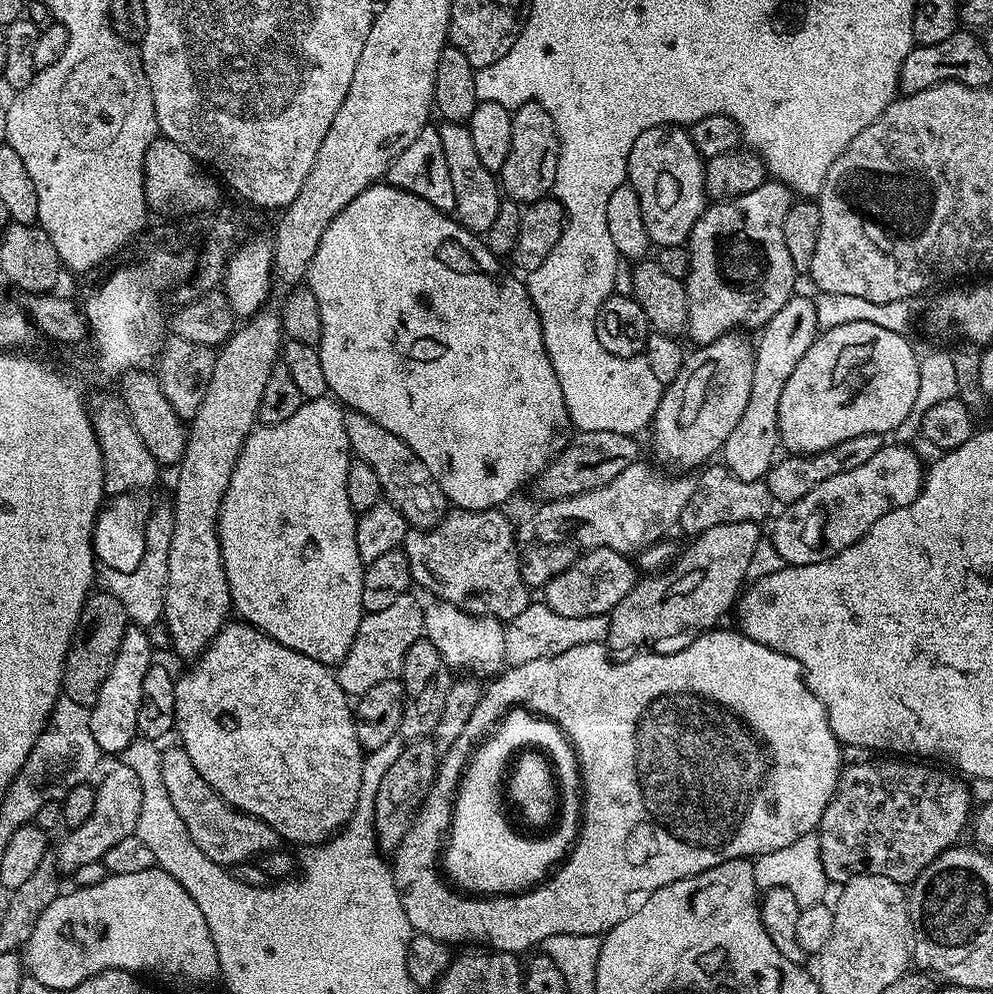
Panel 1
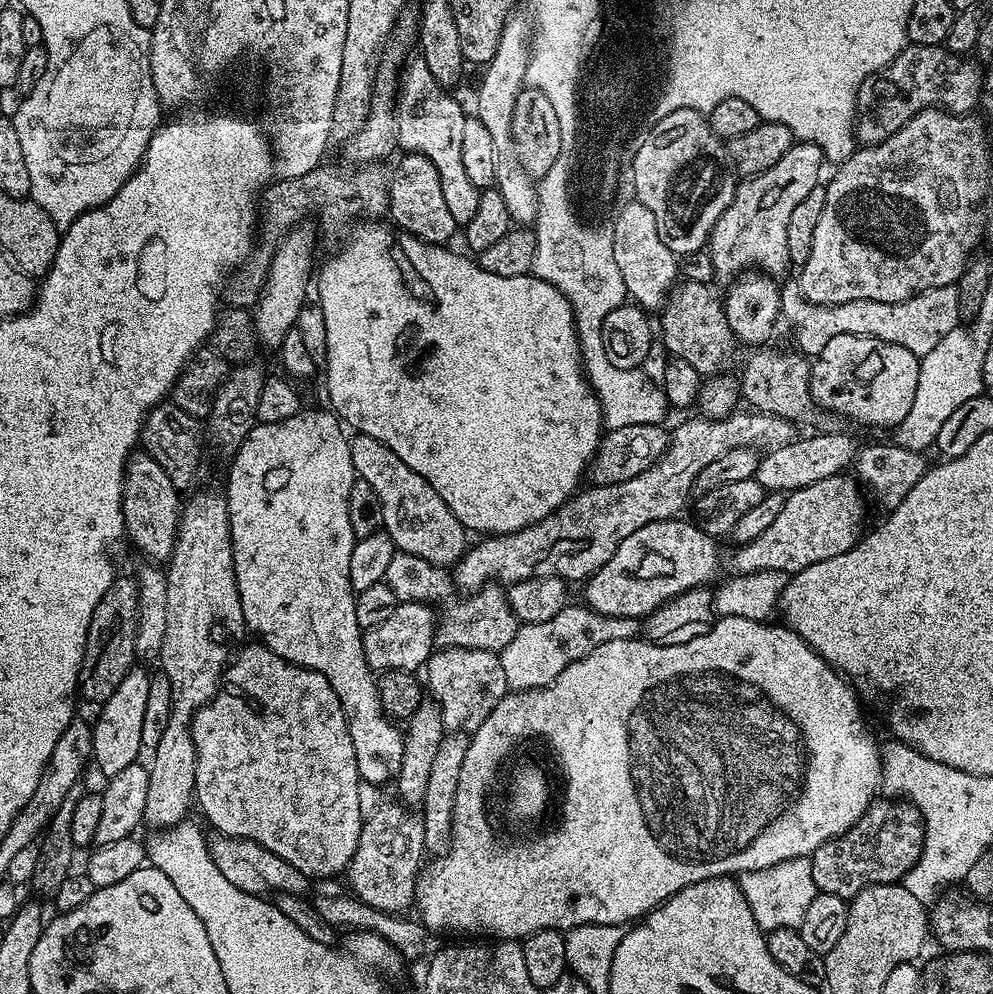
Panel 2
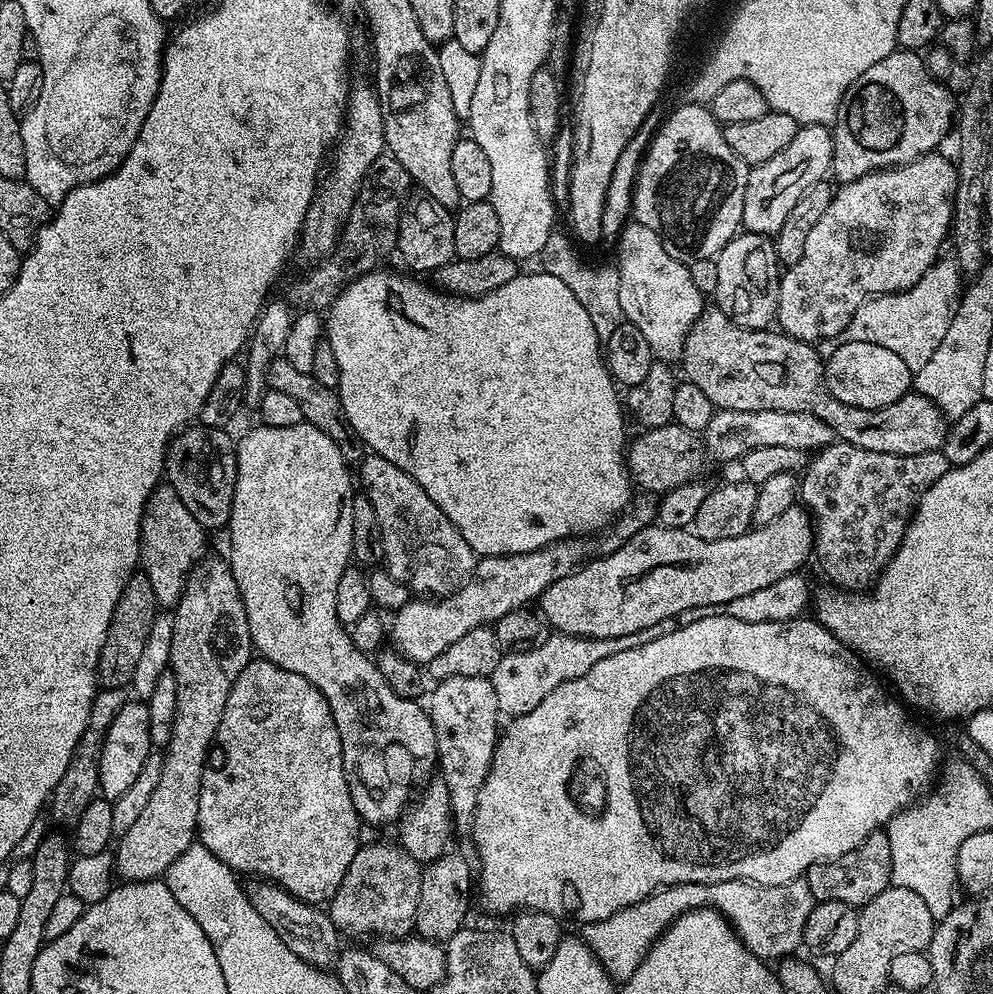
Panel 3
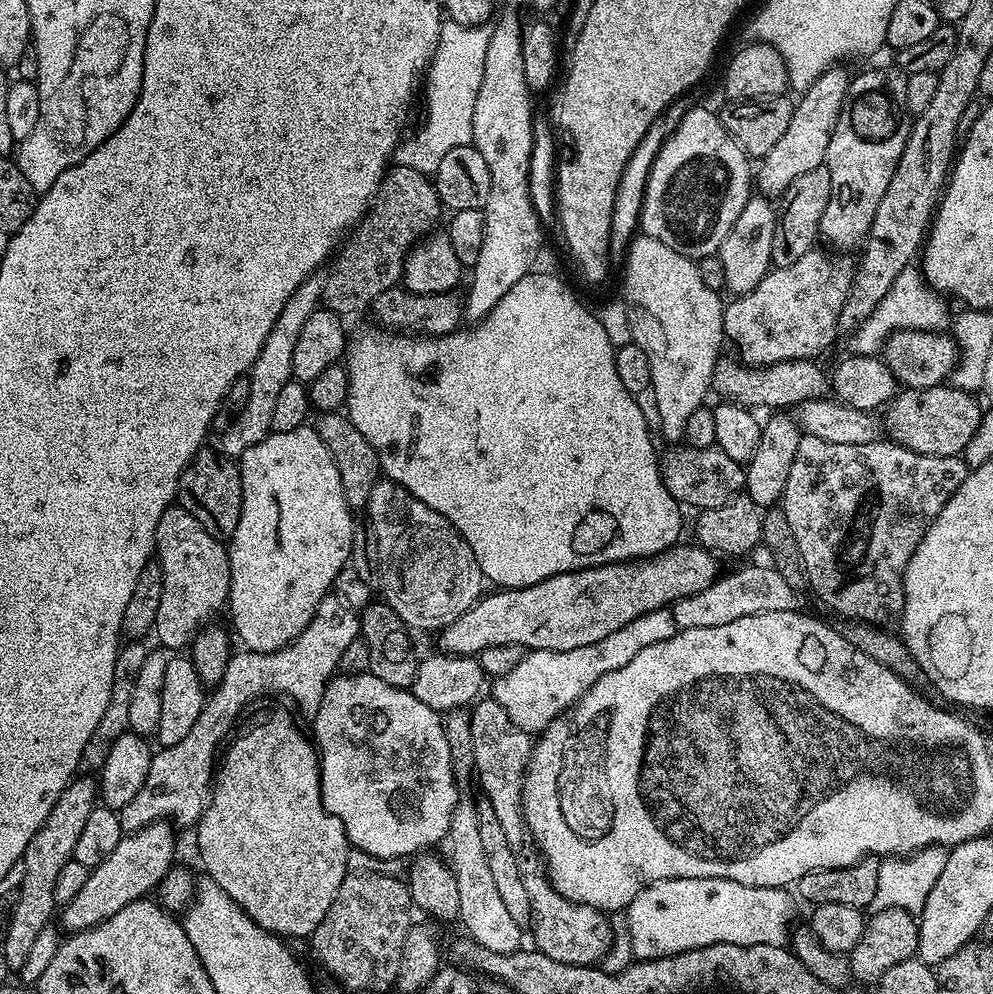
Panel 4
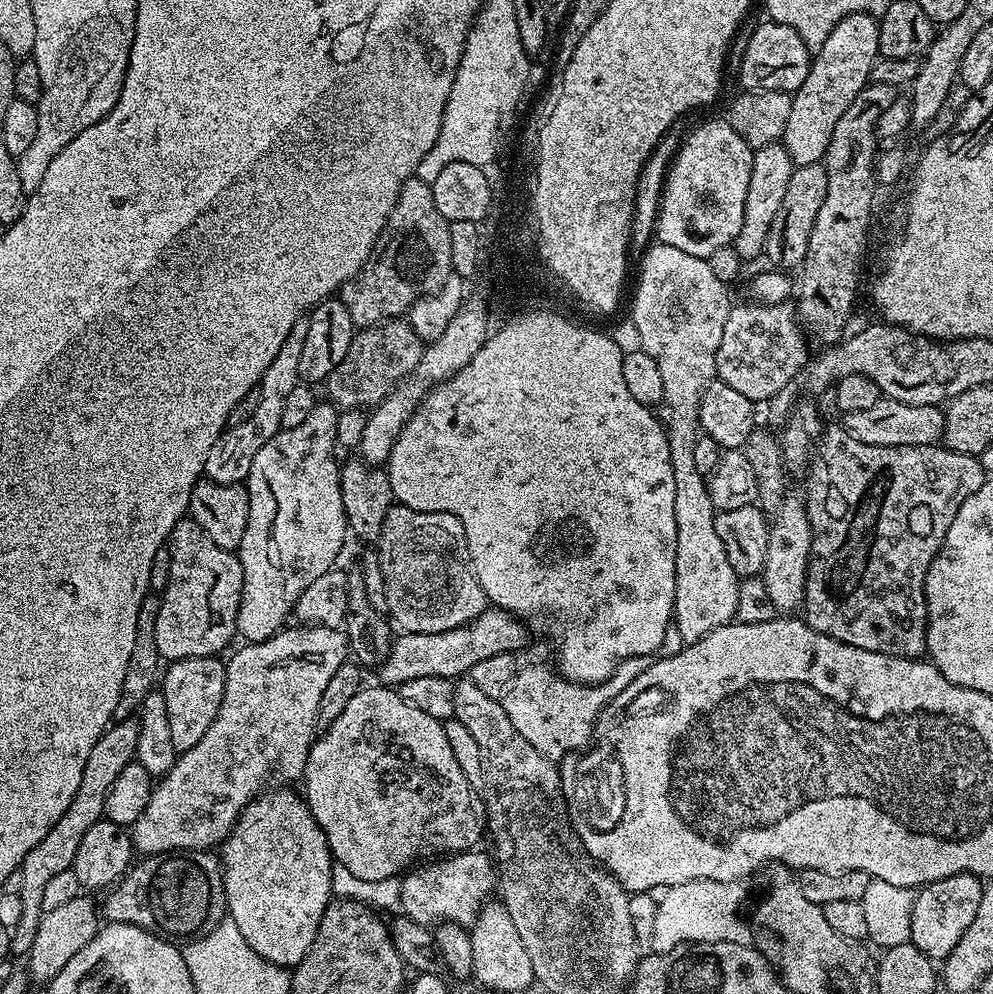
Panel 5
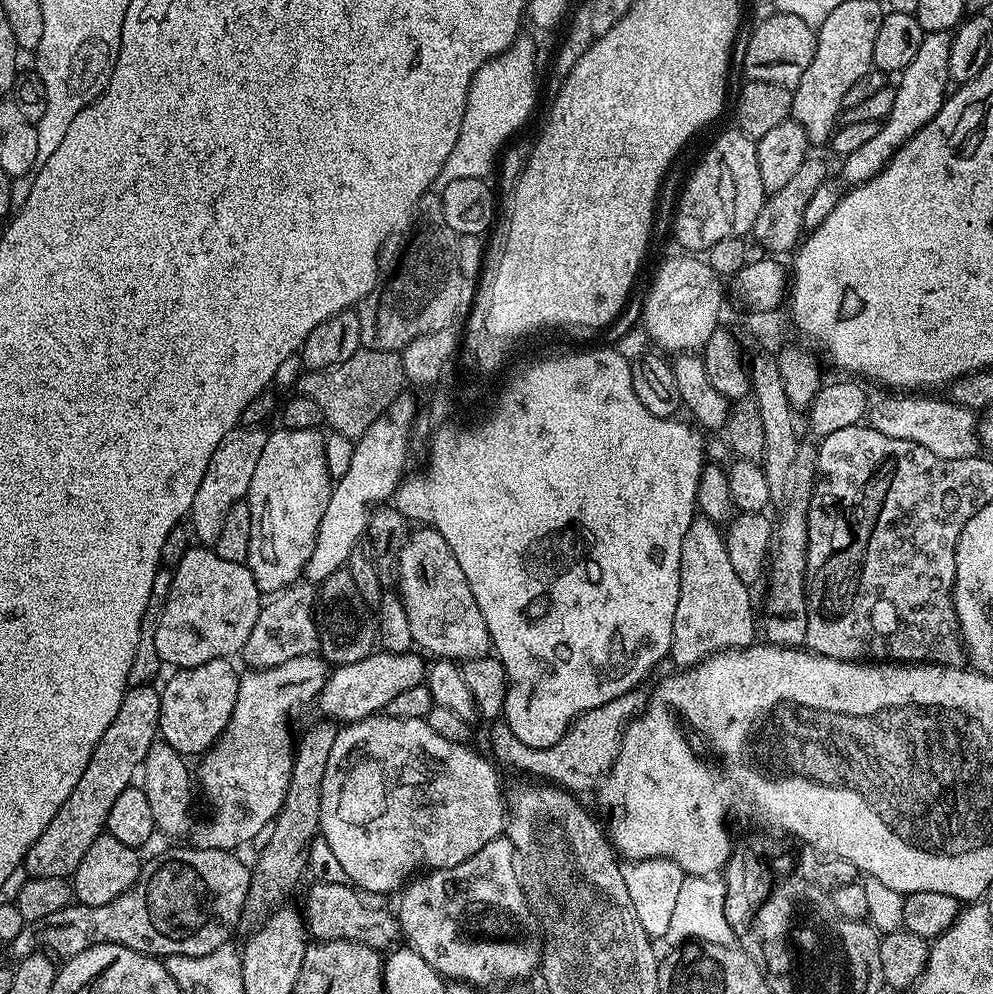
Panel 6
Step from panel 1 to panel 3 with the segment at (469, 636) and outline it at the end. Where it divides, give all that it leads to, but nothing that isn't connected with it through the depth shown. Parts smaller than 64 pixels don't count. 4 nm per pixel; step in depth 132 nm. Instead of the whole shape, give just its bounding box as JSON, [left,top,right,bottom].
[426,676,502,829]

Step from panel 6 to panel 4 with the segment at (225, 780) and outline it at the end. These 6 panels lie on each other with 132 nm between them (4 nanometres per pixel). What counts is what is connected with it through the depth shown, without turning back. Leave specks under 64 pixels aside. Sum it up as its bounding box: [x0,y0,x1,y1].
[119,594,360,834]

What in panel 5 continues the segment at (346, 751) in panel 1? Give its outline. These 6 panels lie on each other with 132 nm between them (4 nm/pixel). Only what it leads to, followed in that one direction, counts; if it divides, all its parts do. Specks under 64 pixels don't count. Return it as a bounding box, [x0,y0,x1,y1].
[218,788,334,970]

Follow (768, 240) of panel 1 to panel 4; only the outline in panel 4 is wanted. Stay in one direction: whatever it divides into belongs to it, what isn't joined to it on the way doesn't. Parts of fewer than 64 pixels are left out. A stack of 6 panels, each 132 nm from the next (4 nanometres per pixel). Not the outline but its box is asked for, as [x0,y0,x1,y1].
[754,66,850,197]

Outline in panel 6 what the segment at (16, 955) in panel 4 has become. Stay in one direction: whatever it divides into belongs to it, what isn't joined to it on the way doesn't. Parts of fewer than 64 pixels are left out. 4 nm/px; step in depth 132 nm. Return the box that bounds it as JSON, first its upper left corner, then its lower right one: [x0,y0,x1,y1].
[23,684,160,878]

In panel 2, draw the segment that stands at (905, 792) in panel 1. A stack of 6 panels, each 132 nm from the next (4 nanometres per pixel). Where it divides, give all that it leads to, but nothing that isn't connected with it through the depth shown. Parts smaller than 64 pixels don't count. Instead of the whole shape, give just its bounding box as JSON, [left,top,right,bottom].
[810,798,924,901]

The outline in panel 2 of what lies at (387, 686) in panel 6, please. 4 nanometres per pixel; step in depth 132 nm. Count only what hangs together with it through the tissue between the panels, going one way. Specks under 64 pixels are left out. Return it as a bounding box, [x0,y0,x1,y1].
[583,474,866,618]

